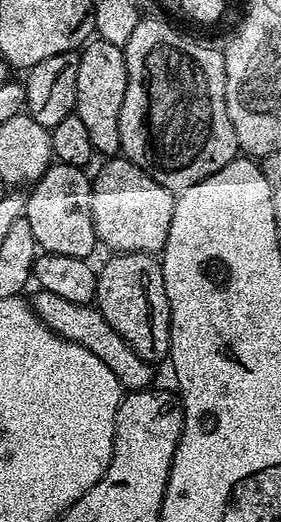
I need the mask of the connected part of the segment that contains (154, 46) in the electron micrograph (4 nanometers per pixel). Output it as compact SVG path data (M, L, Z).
M142 18L134 34L122 46L126 58L126 98L118 118L120 152L142 169L154 182L179 194L210 178L222 166L237 159L240 143L226 114L226 70L224 54L218 47L207 48L160 20Z

